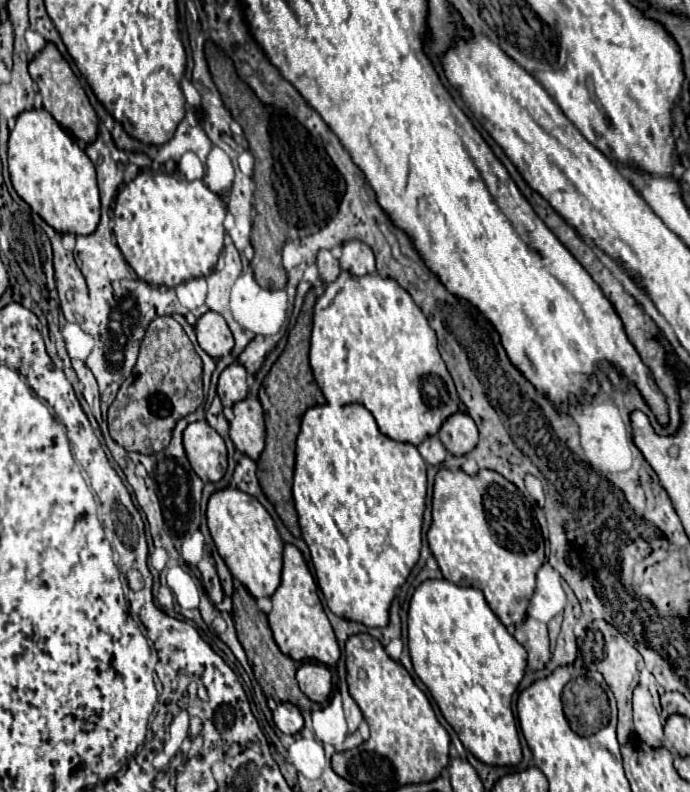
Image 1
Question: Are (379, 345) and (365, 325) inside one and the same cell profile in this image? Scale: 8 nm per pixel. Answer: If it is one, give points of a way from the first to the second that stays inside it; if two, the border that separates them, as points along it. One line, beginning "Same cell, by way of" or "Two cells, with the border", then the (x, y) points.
Same cell, by way of (374, 331)

